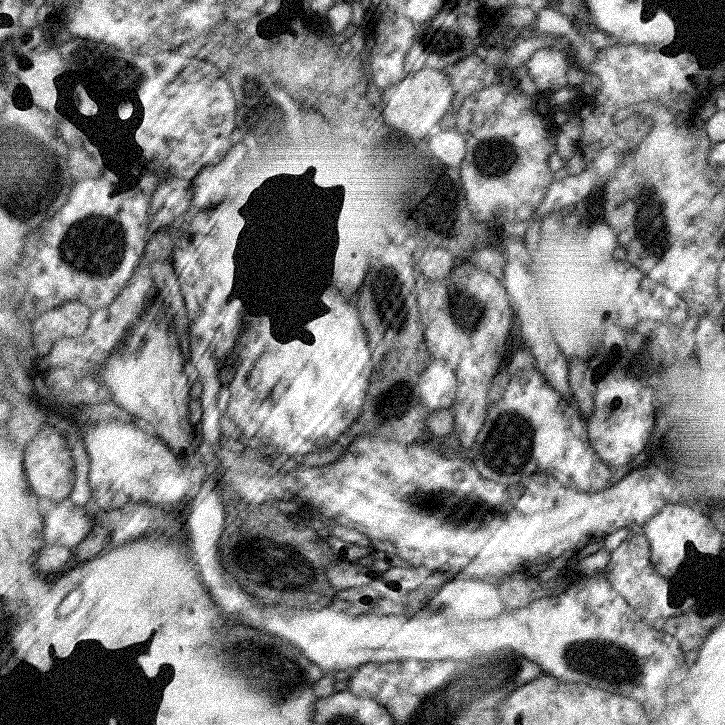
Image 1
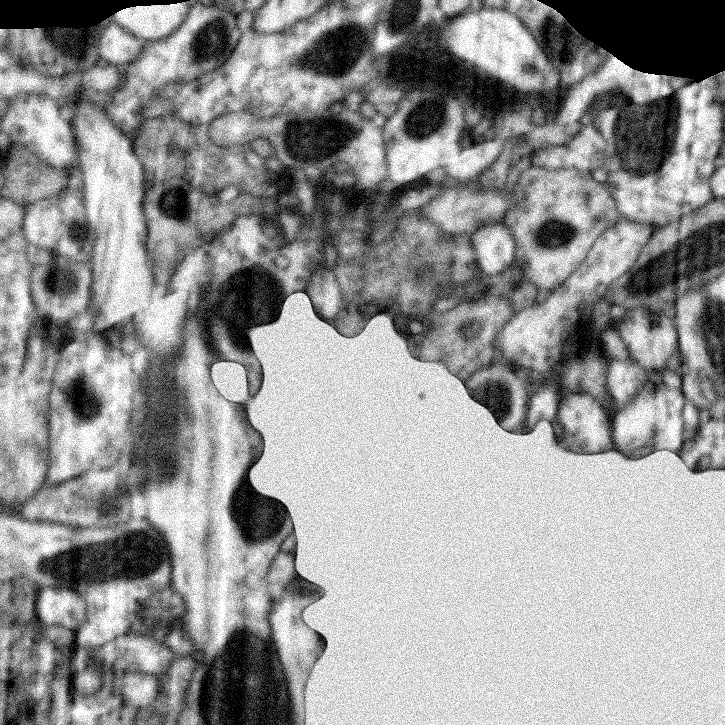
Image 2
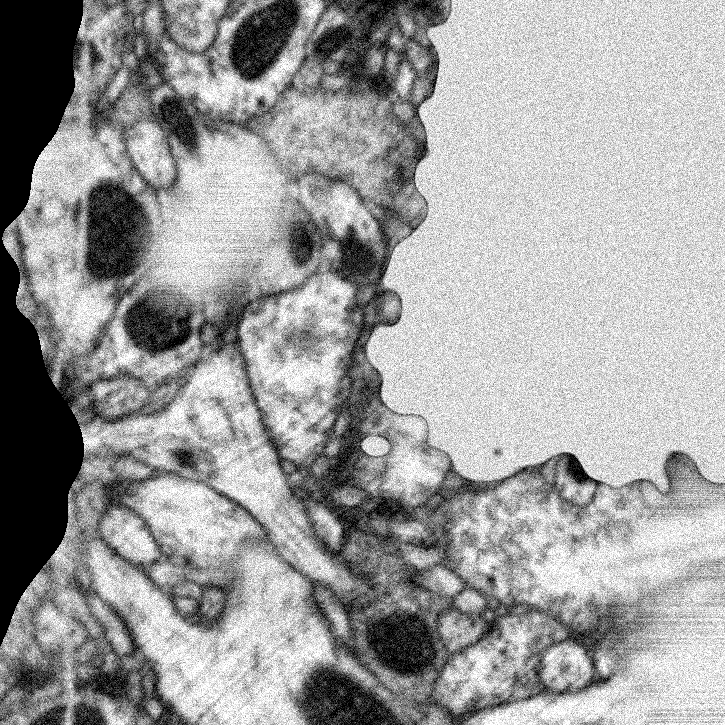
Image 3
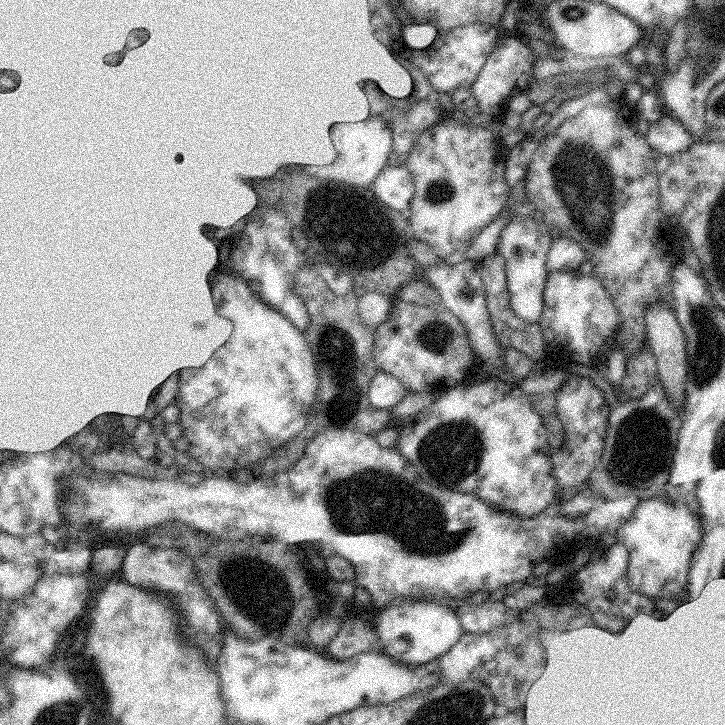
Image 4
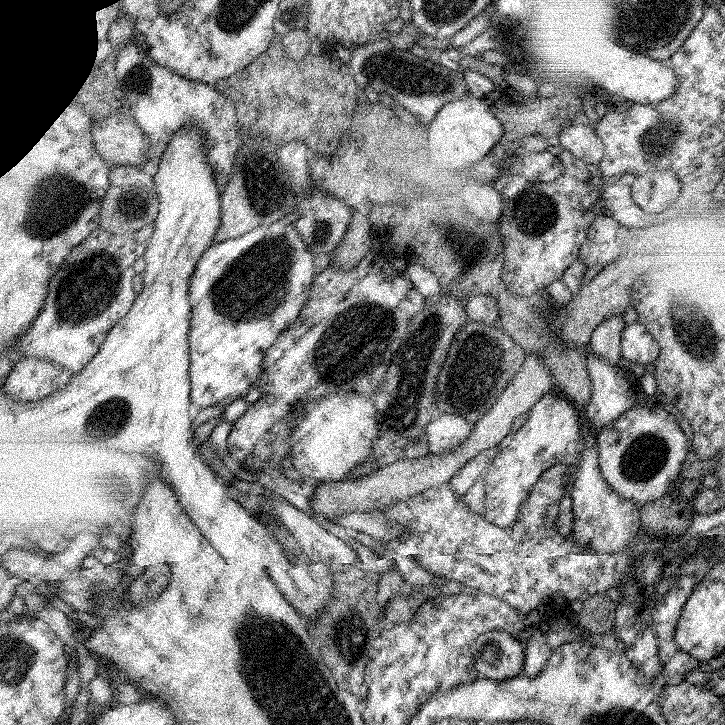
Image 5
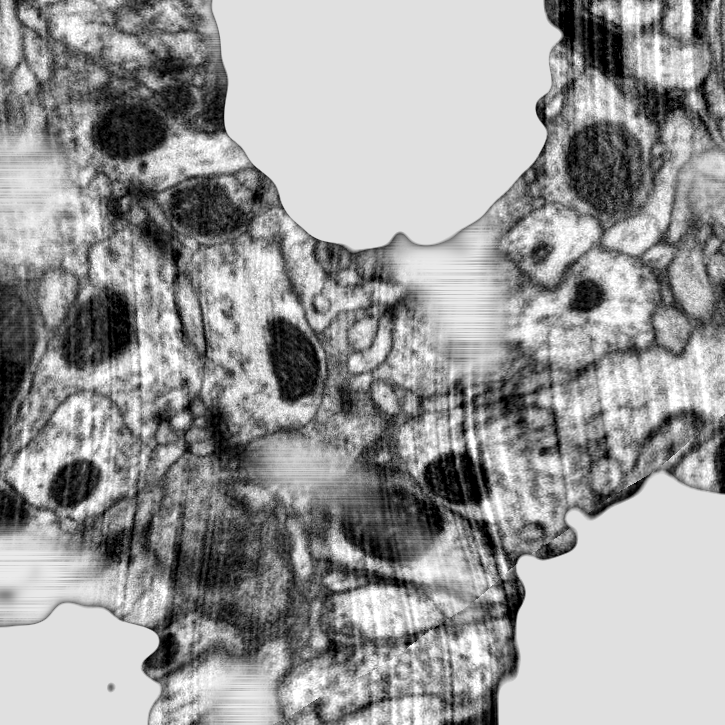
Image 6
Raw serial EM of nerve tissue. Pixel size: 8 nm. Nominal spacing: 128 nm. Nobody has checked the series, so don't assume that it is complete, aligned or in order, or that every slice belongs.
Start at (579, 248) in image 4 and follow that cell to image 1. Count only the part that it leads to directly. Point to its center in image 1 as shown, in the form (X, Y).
(602, 242)

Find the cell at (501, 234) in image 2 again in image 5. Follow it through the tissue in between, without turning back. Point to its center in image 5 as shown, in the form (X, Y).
(483, 201)

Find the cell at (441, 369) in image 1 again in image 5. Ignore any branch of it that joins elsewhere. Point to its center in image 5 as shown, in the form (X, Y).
(448, 433)

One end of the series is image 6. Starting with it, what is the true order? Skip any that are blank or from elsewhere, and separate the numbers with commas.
6, 4, 1, 3, 5, 2

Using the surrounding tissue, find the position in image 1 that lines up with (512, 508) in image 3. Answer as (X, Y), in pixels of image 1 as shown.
(433, 484)

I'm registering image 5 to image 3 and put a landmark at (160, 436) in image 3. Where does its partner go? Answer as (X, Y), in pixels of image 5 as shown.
(78, 407)

